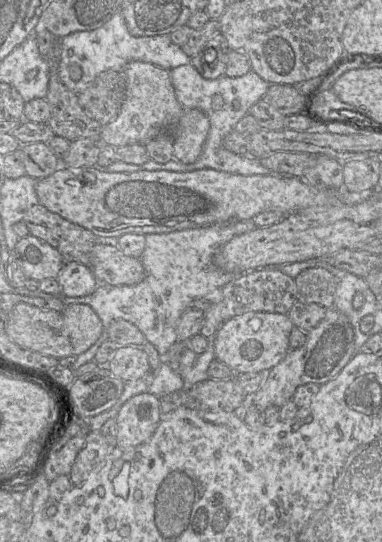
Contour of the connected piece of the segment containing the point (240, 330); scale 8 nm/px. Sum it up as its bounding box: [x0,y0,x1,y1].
[214,312,295,373]

